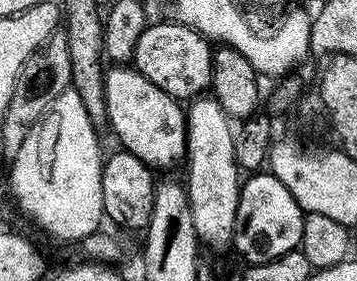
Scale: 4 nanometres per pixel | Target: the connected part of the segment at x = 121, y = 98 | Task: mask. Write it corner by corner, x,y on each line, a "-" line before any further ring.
115,65
106,70
106,120
119,138
121,149
130,151
151,168
180,163
186,155
186,115
179,99
156,88
129,65

